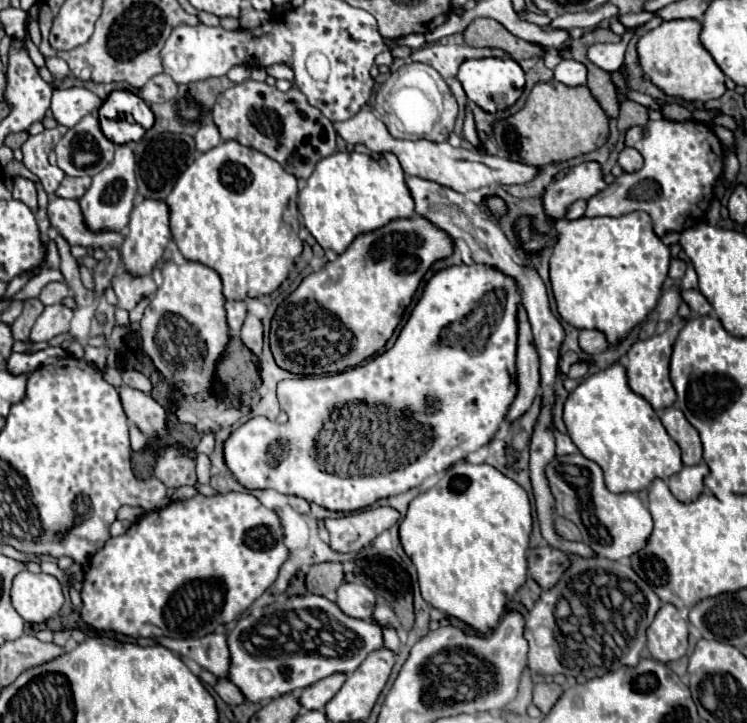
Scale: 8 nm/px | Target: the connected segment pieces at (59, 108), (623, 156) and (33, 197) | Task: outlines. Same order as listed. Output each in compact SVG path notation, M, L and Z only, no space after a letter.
M53 87L51 111L59 125L65 125L67 129L71 129L73 125L77 125L77 121L81 117L99 109L101 103L103 101L95 93L91 93L83 87L71 87L71 89Z
M625 147L621 153L619 153L619 165L623 171L631 173L631 171L639 171L643 167L643 157L637 149L633 147Z
M15 177L13 179L13 199L25 203L33 213L37 213L37 191L35 185L29 179L23 177Z

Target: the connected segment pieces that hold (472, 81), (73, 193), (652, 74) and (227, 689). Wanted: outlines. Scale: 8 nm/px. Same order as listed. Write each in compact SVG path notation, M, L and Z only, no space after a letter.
M483 57L483 59L465 59L457 73L469 101L479 105L487 113L495 113L499 109L507 109L513 105L525 85L525 73L521 65L513 57Z
M65 177L63 183L59 185L59 189L55 191L57 197L63 197L63 199L79 199L91 185L91 179L89 177Z
M663 21L653 31L647 31L637 41L637 59L641 73L659 87L665 95L689 103L705 103L725 93L725 75L699 41L699 21Z
M219 679L215 691L217 691L217 693L221 695L221 699L223 699L225 703L229 703L229 705L241 705L241 703L245 701L245 697L243 697L243 693L239 691L239 687L233 685L233 683L227 681L227 679Z

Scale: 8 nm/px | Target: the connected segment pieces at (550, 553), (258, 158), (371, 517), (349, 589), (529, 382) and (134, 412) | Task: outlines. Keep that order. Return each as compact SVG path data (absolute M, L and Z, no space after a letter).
M537 547L529 551L529 575L539 583L541 589L551 589L569 569L569 557L555 547Z
M223 141L221 145L217 145L211 151L205 151L197 157L197 161L193 161L193 165L189 165L185 169L185 173L181 173L181 177L177 179L175 187L171 189L169 197L167 197L167 205L171 209L171 231L173 231L173 241L177 243L179 251L183 253L185 259L189 261L199 261L211 269L215 269L223 281L223 295L225 299L237 299L243 301L247 297L261 297L261 295L269 295L273 293L289 275L289 269L293 267L295 257L299 257L303 250L303 241L299 239L299 209L297 209L297 179L287 173L277 161L273 161L271 157L263 155L261 151L249 149L245 145L241 145L239 141Z
M391 507L363 509L339 519L325 519L325 527L331 535L331 549L337 553L359 551L369 545L377 535L393 527L399 513Z
M343 583L337 587L337 607L355 619L371 619L375 607L375 593L357 583Z
M519 309L519 345L517 345L517 397L509 407L507 419L517 421L535 401L541 377L539 377L539 355L533 343L533 335L529 329L529 319L525 317L525 309Z
M121 385L117 391L127 419L133 421L149 439L157 439L165 433L167 413L153 397L125 385Z

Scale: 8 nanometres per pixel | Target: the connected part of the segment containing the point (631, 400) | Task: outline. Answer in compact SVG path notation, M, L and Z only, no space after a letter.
M613 363L579 383L565 401L563 421L577 449L603 469L605 485L613 493L641 491L655 477L667 479L683 467L679 445L667 435L653 407L631 391L621 363Z

